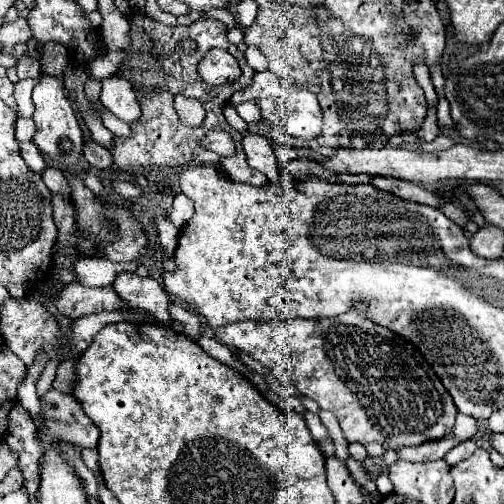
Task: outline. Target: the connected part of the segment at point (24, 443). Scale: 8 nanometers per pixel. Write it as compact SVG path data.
M17 403L9 413L9 427L5 433L9 447L19 453L19 469L25 477L25 491L31 497L39 495L39 465L45 449L39 441L39 431L29 413Z

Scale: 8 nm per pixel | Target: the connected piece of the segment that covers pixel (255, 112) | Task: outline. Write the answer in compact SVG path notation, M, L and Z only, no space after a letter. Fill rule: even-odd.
M255 101L241 103L241 105L237 105L235 109L237 109L239 117L241 117L245 123L249 123L249 125L251 125L251 123L257 123L257 121L261 119L261 111L259 111L259 107L257 107Z

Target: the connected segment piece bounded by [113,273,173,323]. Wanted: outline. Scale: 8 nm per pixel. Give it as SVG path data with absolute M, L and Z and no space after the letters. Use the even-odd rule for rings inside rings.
M121 273L117 275L113 289L129 307L143 309L161 323L171 319L169 305L173 303L173 299L155 279L141 279L135 273Z

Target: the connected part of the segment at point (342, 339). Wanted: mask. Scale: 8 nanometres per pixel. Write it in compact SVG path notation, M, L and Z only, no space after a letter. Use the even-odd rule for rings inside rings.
M349 311L349 313L339 315L339 317L335 317L335 319L295 319L295 321L243 321L243 323L231 323L231 325L225 325L225 327L217 329L217 339L219 339L221 343L225 343L227 347L231 347L231 349L241 349L241 351L249 353L253 359L261 361L261 363L277 377L279 383L283 383L283 385L295 385L295 387L301 391L303 397L309 397L309 399L313 399L321 409L331 411L331 413L337 417L337 421L339 421L339 425L341 425L341 429L343 429L343 433L345 433L345 439L347 439L349 443L353 443L353 441L355 441L355 443L361 443L361 445L367 449L367 453L369 453L371 457L381 457L387 449L395 449L395 451L397 451L397 449L401 449L401 447L413 447L413 445L421 445L421 443L425 443L425 441L443 439L443 437L451 431L451 427L453 427L453 423L455 423L457 407L455 407L451 395L449 395L449 393L445 391L445 387L441 385L439 377L433 373L433 369L429 367L429 363L423 359L423 355L421 355L411 343L407 343L405 339L397 337L397 335L391 333L389 329L377 327L375 323L371 323L371 321L367 321L365 317L361 317L359 311Z

